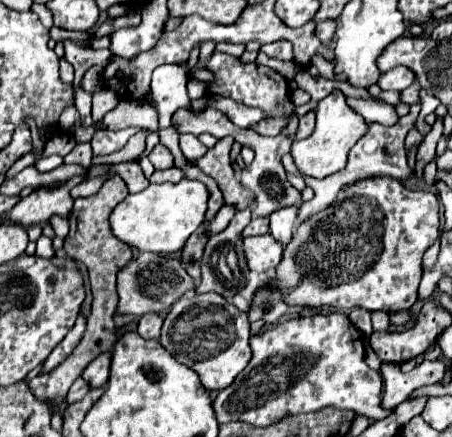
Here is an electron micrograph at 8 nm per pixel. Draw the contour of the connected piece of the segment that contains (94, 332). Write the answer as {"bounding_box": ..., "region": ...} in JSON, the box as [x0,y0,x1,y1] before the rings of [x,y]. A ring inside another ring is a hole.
{"bounding_box":[29,176,133,412],"region":[[[113,176],[101,186],[101,190],[97,194],[93,194],[89,198],[75,200],[73,210],[69,214],[71,228],[69,228],[69,234],[65,238],[63,250],[67,252],[67,256],[71,256],[73,260],[79,260],[87,266],[91,292],[93,292],[93,304],[91,304],[91,314],[87,316],[87,328],[83,332],[83,338],[73,348],[73,352],[57,368],[53,368],[51,372],[37,374],[29,382],[29,386],[33,386],[33,394],[37,394],[37,398],[49,398],[49,402],[53,402],[55,412],[59,412],[59,404],[65,400],[69,386],[75,382],[77,376],[81,376],[81,372],[87,368],[87,364],[93,358],[97,358],[99,354],[111,352],[113,344],[117,342],[117,330],[115,330],[115,322],[113,322],[113,316],[117,310],[115,280],[117,280],[117,272],[133,258],[133,254],[131,254],[129,244],[125,244],[113,236],[111,226],[109,226],[109,214],[127,194],[129,192],[127,192],[123,178]]]}

